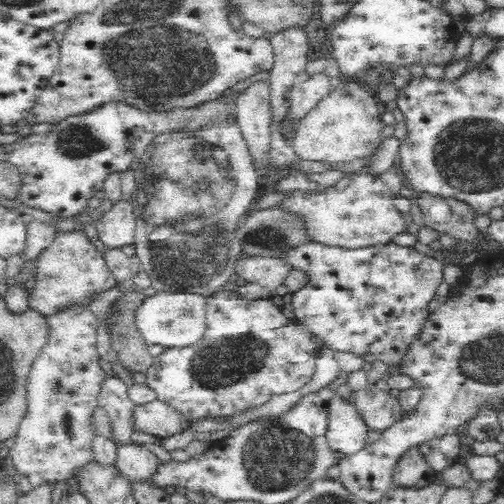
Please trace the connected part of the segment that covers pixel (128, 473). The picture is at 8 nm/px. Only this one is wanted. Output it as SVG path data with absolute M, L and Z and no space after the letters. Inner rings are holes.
M130 442L117 448L116 468L131 482L151 484L159 463L158 457L143 445Z

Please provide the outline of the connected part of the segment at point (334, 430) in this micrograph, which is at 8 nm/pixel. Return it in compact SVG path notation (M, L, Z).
M335 393L326 406L328 426L326 438L334 457L338 460L356 454L366 444L368 425L356 410L352 400Z

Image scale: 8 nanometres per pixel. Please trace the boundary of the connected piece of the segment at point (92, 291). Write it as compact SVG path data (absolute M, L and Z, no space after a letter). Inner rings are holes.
M82 228L73 232L60 232L56 240L44 249L37 258L35 284L29 298L29 308L36 309L46 317L55 317L58 312L74 306L89 305L102 292L118 285L110 273L98 244L91 244Z

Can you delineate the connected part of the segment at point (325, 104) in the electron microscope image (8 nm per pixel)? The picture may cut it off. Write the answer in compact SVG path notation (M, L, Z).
M342 81L298 121L292 146L304 160L334 163L364 158L375 154L383 142L381 133L385 124L380 119L376 96L354 81Z

